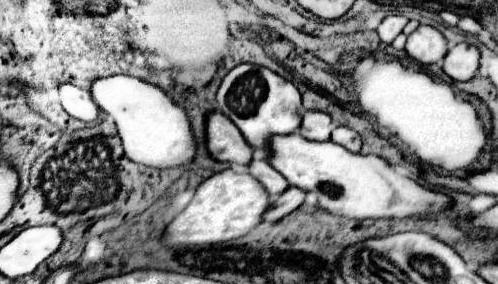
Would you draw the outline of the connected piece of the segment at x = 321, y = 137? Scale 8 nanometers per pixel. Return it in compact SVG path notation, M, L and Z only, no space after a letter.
M305 111L299 133L309 141L329 141L331 139L331 117L323 111Z

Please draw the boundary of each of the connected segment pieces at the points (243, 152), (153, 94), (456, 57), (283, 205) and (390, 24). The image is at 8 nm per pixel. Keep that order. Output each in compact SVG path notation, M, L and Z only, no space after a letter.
M219 111L207 117L207 149L213 159L239 165L249 165L255 153L231 119Z
M111 75L97 79L91 87L91 95L99 109L115 119L125 155L133 163L163 171L171 167L183 167L195 161L197 139L189 117L185 109L177 105L165 89L151 85L139 77Z
M459 43L445 55L443 71L455 81L469 81L479 69L479 59L481 59L479 47L469 43Z
M289 187L285 193L281 193L275 201L271 201L271 205L267 207L267 211L261 215L263 223L275 223L279 219L283 219L285 215L289 215L291 211L295 211L305 199L305 193L301 189Z
M389 15L389 17L385 17L381 21L381 25L377 27L377 33L379 33L381 41L389 45L403 31L403 27L407 25L407 21L409 19L407 17L401 17L401 15Z

